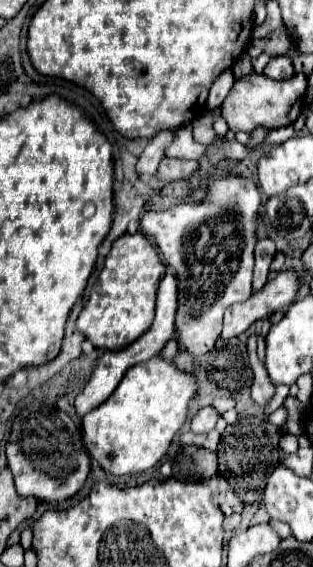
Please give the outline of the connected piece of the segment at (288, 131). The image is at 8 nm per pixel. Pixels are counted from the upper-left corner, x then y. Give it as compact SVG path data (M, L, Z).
M292 125L273 129L267 135L265 142L267 144L280 144L295 135L295 131Z

